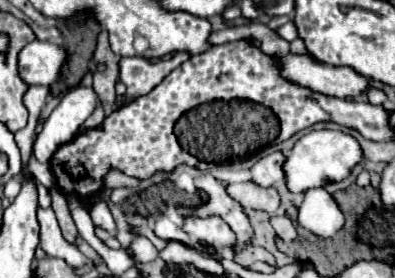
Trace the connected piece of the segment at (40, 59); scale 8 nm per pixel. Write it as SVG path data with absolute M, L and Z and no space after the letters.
M31 41L21 49L17 57L17 69L21 81L27 85L45 85L49 87L59 79L61 67L67 59L67 53L57 43Z

